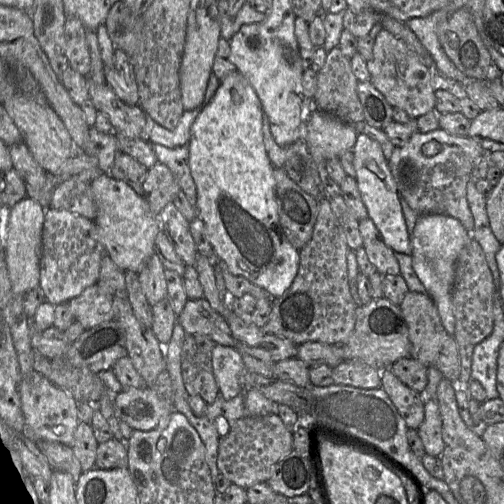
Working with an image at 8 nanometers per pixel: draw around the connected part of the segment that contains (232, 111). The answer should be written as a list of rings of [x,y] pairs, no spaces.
[[[237,71],[215,89],[211,103],[200,111],[188,144],[189,165],[197,191],[197,211],[217,258],[234,276],[247,279],[276,299],[292,285],[299,270],[299,251],[283,236],[275,198],[274,167],[267,155],[263,137],[263,111],[248,81]]]

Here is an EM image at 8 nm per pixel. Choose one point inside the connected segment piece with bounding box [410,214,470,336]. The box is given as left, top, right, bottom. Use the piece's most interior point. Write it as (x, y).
(437, 240)

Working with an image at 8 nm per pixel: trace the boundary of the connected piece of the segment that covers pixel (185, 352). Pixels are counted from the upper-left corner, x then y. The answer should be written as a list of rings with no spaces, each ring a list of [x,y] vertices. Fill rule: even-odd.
[[[184,264],[183,285],[189,297],[179,316],[179,322],[186,336],[182,347],[182,373],[186,385],[191,385],[203,400],[209,405],[216,399],[219,391],[212,370],[212,355],[214,347],[237,347],[237,342],[231,334],[231,328],[226,318],[218,314],[205,300],[202,286],[199,283],[197,268]]]

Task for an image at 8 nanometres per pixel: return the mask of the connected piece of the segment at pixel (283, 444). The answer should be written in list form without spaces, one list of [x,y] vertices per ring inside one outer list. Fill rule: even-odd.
[[[278,414],[261,416],[244,416],[237,419],[231,426],[227,435],[220,438],[218,468],[220,472],[232,483],[247,489],[256,484],[268,484],[276,465],[293,452],[292,432],[283,424]]]

